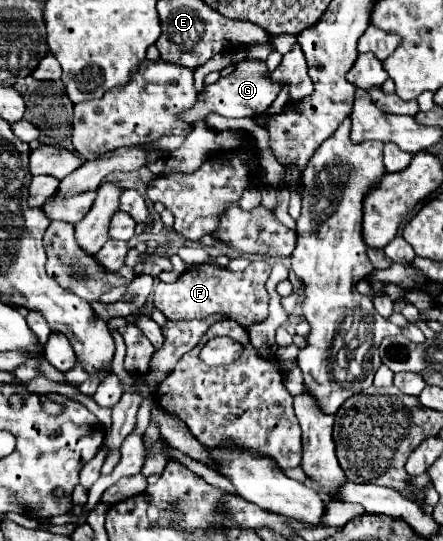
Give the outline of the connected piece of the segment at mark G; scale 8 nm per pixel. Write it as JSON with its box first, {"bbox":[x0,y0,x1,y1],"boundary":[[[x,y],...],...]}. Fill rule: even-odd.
{"bbox":[180,60,282,122],"boundary":[[[244,60],[238,62],[234,72],[230,72],[228,76],[220,76],[218,82],[210,84],[206,88],[206,92],[202,92],[198,96],[198,102],[192,110],[188,110],[186,114],[182,114],[180,118],[186,122],[194,122],[198,118],[206,118],[210,112],[222,114],[226,118],[244,118],[244,116],[252,116],[256,112],[264,112],[270,108],[270,104],[274,102],[276,94],[282,90],[282,86],[278,86],[278,82],[274,82],[270,78],[270,70],[266,66],[264,60]]]}

